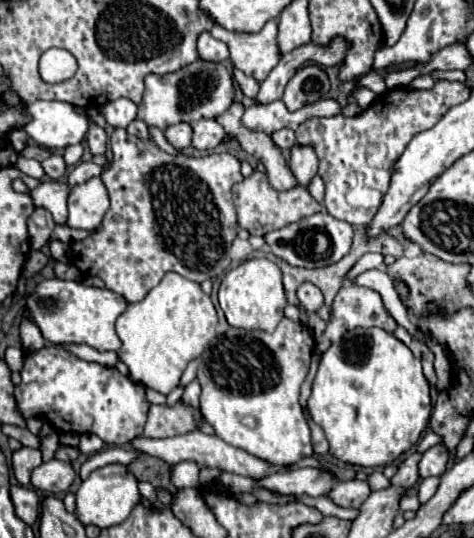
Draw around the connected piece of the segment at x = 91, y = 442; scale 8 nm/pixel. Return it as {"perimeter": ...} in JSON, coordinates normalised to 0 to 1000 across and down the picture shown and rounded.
{"perimeter":[[[175,807],[167,814],[167,829],[162,833],[167,833],[171,844],[192,848],[192,844],[200,844],[200,840],[209,840],[217,833],[217,818],[209,810],[200,810],[200,807]]]}

